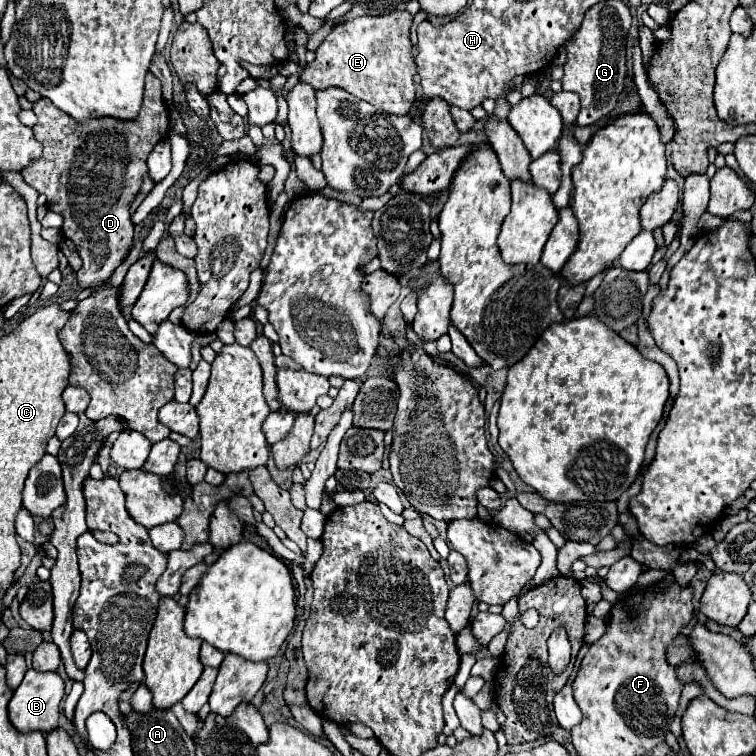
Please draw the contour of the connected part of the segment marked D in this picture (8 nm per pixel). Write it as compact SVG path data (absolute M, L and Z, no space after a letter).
M147 72L147 82L145 82L145 96L143 96L143 108L135 120L123 120L119 122L117 118L89 118L85 122L69 120L69 114L61 112L59 108L53 108L51 100L39 98L33 102L33 112L37 116L37 124L33 126L35 138L43 144L43 154L41 160L35 160L27 168L23 168L23 178L29 186L33 186L39 194L47 196L47 208L63 216L63 226L61 234L63 238L69 238L81 260L83 266L77 272L79 288L91 288L103 284L113 270L123 262L127 256L131 244L133 244L133 222L131 222L131 212L129 206L135 200L143 176L147 174L147 156L155 148L157 142L165 140L169 136L169 106L163 100L161 94L161 80Z

